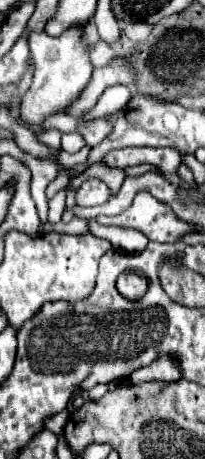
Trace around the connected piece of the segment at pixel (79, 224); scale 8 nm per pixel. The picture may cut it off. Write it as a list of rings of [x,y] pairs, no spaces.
[[[74,217],[74,219],[72,219],[68,223],[60,221],[58,223],[51,224],[47,222],[43,225],[43,233],[52,231],[76,235],[85,234],[86,232],[89,232],[89,228],[87,220]]]

